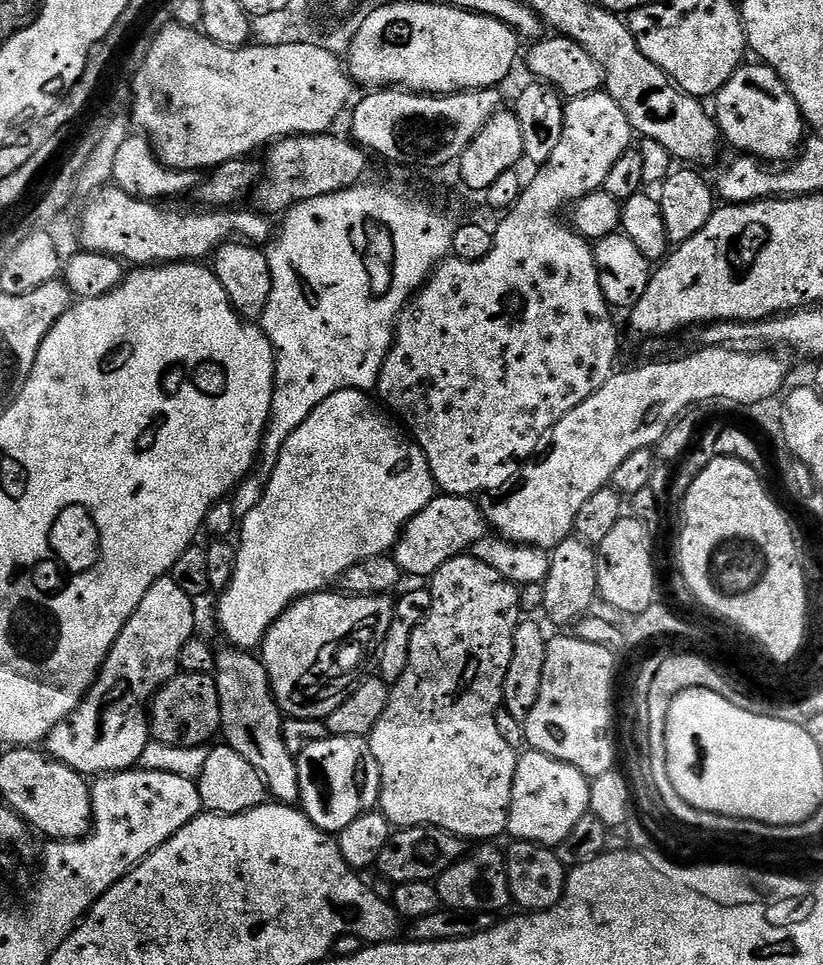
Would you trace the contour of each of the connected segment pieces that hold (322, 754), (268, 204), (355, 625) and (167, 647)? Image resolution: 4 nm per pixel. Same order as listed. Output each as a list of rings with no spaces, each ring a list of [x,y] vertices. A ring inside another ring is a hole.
[[[329,735],[325,740],[310,742],[296,757],[299,807],[304,815],[324,832],[338,834],[354,822],[362,811],[364,779],[370,772],[370,753],[363,736]]]
[[[333,134],[319,136],[285,136],[267,149],[264,173],[260,172],[250,197],[255,211],[272,218],[275,212],[287,213],[295,204],[329,196],[354,188],[368,172],[369,153],[355,143],[339,140]]]
[[[325,590],[323,592],[315,592],[313,596],[304,596],[301,600],[296,600],[272,623],[270,630],[264,635],[264,643],[262,645],[262,653],[264,652],[264,656],[262,655],[262,663],[264,669],[268,672],[268,681],[272,683],[272,694],[276,697],[276,704],[285,717],[327,721],[328,715],[334,710],[338,710],[338,706],[342,706],[342,702],[348,697],[348,693],[351,692],[362,679],[362,673],[360,673],[360,671],[364,668],[364,655],[366,655],[367,652],[372,652],[372,654],[379,653],[380,645],[384,642],[384,636],[388,633],[389,626],[392,625],[392,617],[394,615],[392,599],[393,597],[391,595],[350,596],[341,594],[336,590]]]
[[[171,578],[159,580],[150,586],[148,596],[142,598],[138,610],[134,610],[132,619],[126,622],[124,635],[117,638],[116,647],[108,655],[106,666],[100,669],[98,682],[93,684],[92,691],[85,694],[83,705],[65,723],[54,726],[50,737],[53,760],[69,764],[81,774],[111,774],[125,771],[126,766],[139,765],[140,750],[148,745],[150,739],[150,716],[145,705],[149,703],[150,694],[155,693],[158,686],[163,685],[166,678],[181,667],[182,646],[197,635],[196,608],[192,604],[195,604],[193,597],[188,596],[186,590],[182,590],[178,582]]]

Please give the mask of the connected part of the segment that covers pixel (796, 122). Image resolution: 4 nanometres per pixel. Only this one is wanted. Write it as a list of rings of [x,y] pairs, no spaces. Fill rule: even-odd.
[[[748,62],[739,68],[730,78],[730,82],[726,82],[726,86],[722,86],[716,93],[714,103],[716,103],[716,112],[714,108],[716,127],[719,128],[721,137],[727,143],[729,140],[737,148],[735,150],[737,153],[755,157],[761,162],[772,162],[768,160],[788,162],[799,153],[806,139],[804,133],[806,125],[803,116],[800,115],[800,107],[794,102],[780,75],[763,62]]]

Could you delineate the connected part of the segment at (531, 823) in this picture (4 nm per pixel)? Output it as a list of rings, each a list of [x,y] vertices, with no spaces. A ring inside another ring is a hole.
[[[525,751],[517,759],[507,835],[525,844],[555,846],[574,830],[578,818],[590,812],[590,780],[574,766],[558,762],[541,752]]]

